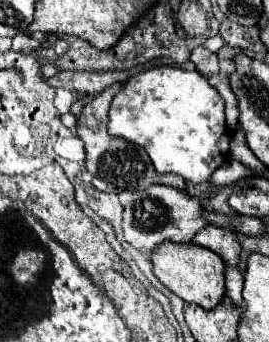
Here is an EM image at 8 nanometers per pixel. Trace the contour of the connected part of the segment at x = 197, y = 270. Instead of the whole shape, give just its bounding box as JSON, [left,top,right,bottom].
[152,241,226,309]

